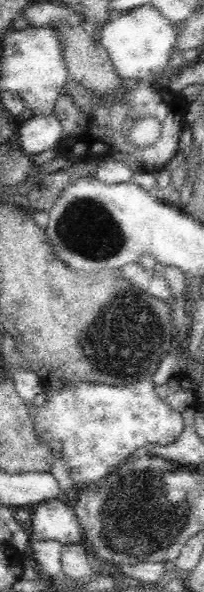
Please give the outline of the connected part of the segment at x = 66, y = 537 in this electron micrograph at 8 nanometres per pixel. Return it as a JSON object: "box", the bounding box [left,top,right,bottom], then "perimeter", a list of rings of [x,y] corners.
{"box":[27,496,81,545],"perimeter":[[[63,496],[40,502],[27,526],[32,540],[57,540],[62,545],[79,542],[81,540],[80,527],[75,511],[65,503]]]}

